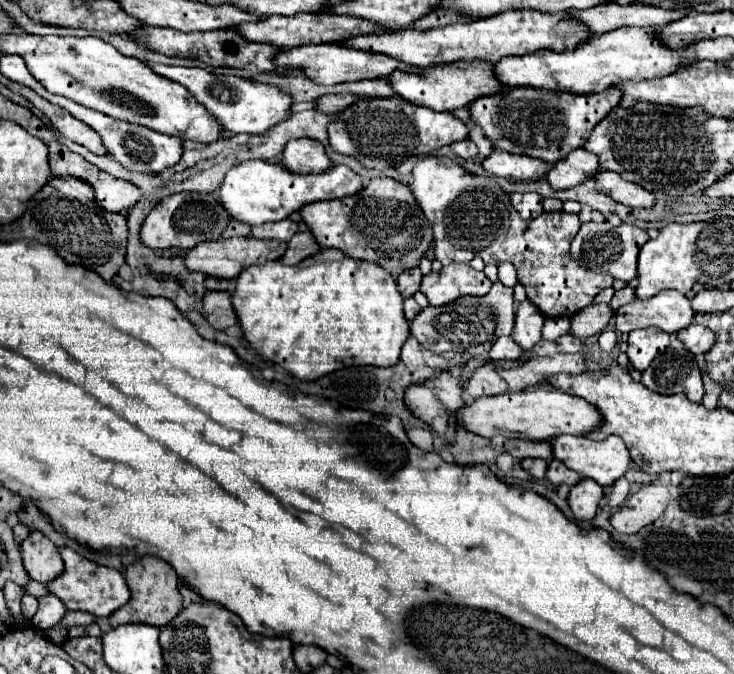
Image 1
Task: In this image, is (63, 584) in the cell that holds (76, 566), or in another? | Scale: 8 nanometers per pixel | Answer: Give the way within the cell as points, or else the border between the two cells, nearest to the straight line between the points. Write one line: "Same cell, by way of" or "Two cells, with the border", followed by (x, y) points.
Same cell, by way of (72, 575)

